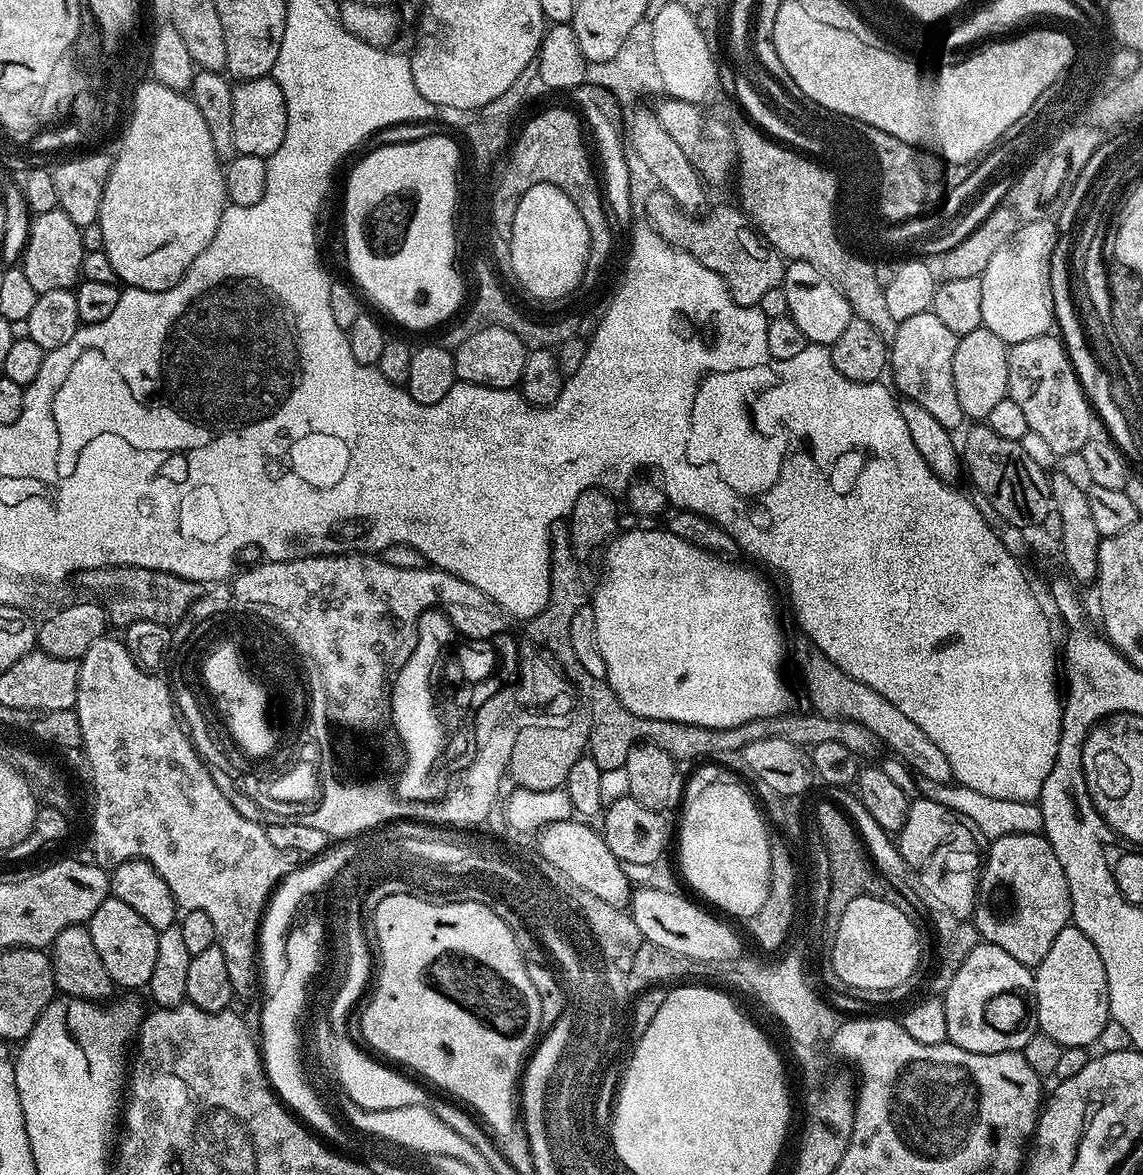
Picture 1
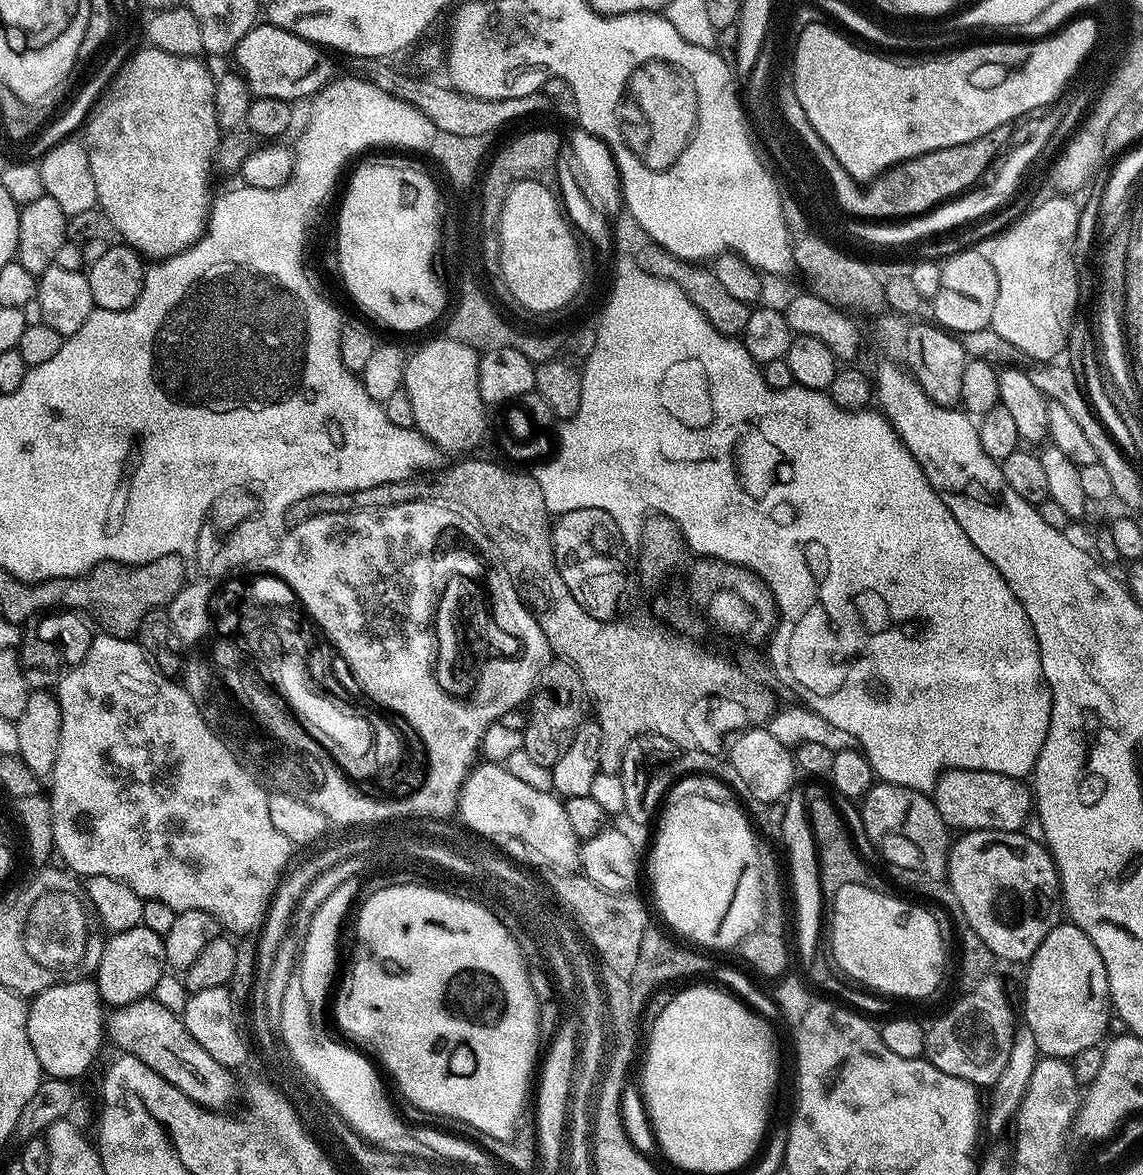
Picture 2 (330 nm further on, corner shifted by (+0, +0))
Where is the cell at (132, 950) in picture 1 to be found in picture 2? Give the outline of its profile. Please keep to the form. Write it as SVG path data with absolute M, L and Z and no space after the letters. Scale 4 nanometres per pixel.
M131 928L111 933L105 939L102 962L98 962L94 983L100 998L109 1009L121 1008L130 1002L151 997L158 980L166 973L164 958L164 937L154 934L154 930Z

